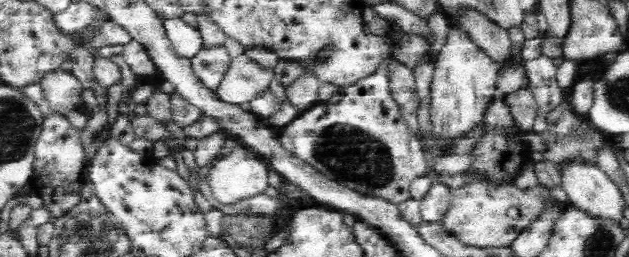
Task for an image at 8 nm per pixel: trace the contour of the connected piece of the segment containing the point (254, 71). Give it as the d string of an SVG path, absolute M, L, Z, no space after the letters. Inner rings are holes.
M245 53L236 55L231 57L228 70L214 96L222 102L240 105L263 93L274 79L274 69L260 66Z

